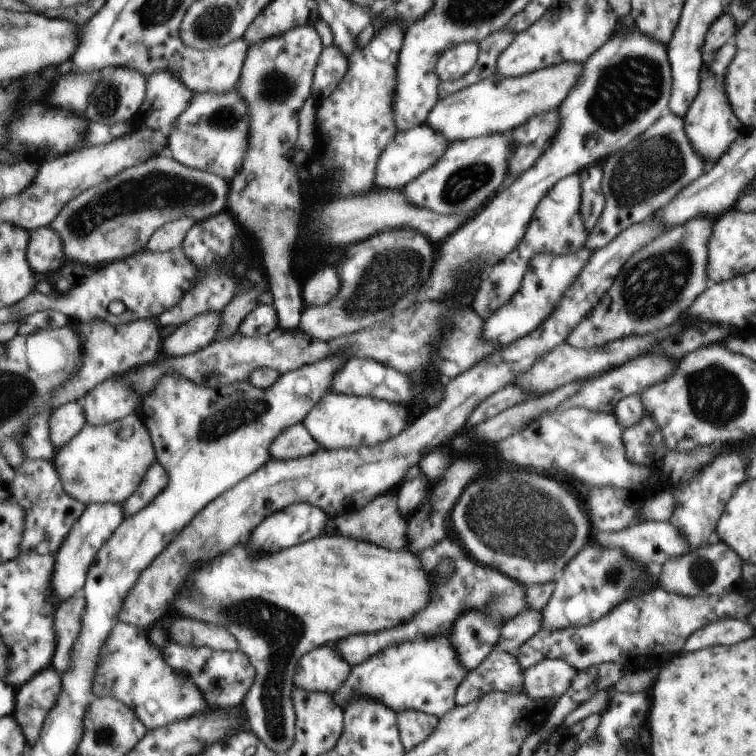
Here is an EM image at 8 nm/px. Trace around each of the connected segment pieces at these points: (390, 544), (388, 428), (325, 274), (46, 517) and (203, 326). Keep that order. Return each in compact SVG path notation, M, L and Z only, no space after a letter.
M394 494L378 496L370 508L360 512L332 518L328 522L328 532L360 536L390 550L400 550L406 540L406 524L400 520L398 498Z
M328 392L301 423L322 449L374 446L398 436L410 422L408 408L384 399Z
M326 264L326 266L318 268L318 270L301 285L304 307L329 304L337 297L341 285L341 276L338 276L336 266Z
M30 457L26 459L26 462L17 470L12 494L14 494L14 500L20 506L24 506L28 512L22 553L40 552L56 556L88 508L84 502L76 500L74 496L66 492L55 461L46 459L31 459Z
M206 312L190 320L165 339L163 350L172 357L194 354L208 346L218 334L222 313Z

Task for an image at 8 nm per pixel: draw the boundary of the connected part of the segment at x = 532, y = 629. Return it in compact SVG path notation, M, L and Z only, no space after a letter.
M536 609L526 610L503 626L497 647L508 654L516 654L520 646L539 630L542 630L542 614Z

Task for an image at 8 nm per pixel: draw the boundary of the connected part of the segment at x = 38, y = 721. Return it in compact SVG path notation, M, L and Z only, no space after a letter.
M54 666L41 672L34 680L17 691L15 716L25 728L29 744L38 744L42 738L46 720L50 712L58 706L64 690L63 674L56 672Z

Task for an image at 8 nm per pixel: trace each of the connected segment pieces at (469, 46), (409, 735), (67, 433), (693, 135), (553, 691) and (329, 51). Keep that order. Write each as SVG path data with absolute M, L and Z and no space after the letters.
M463 42L441 54L437 62L437 75L443 81L453 81L462 78L473 70L480 54L480 44Z
M404 710L397 714L401 742L406 751L413 751L437 730L440 718L417 710Z
M84 401L68 402L51 415L50 434L58 451L66 448L88 425Z
M714 76L702 78L702 96L698 96L698 104L690 108L690 116L684 116L684 120L686 120L686 136L690 136L690 144L694 144L694 152L698 152L698 156L702 156L704 162L710 162L710 164L718 162L718 158L738 138L740 122L732 114L726 102L722 82L714 80Z
M544 658L523 670L524 691L534 700L557 701L573 684L577 671L569 661Z
M330 45L322 51L314 79L314 99L319 103L328 98L349 72L349 60L337 45Z

